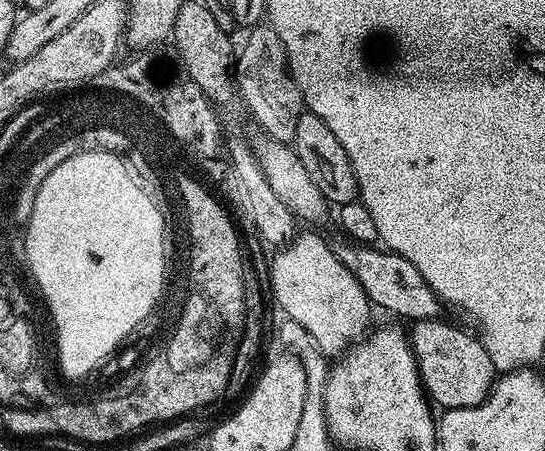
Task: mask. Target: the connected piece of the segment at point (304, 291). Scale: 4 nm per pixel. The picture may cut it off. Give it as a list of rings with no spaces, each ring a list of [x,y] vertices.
[[[300,232],[270,262],[269,284],[273,287],[278,306],[285,311],[284,315],[299,322],[299,326],[311,334],[314,345],[322,353],[337,358],[346,351],[347,345],[354,339],[352,336],[364,326],[371,301],[355,274],[343,266],[334,245],[329,245],[323,237],[313,232]]]

